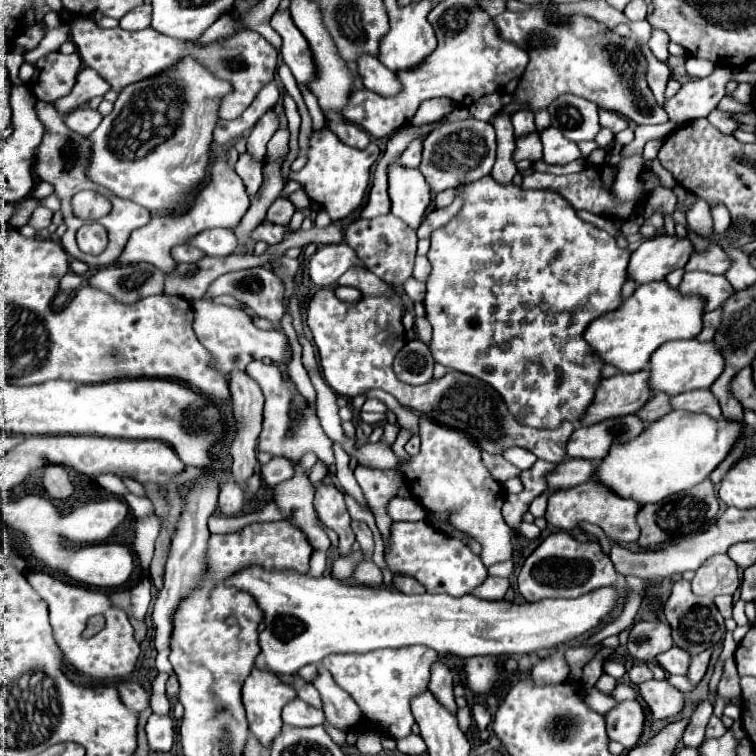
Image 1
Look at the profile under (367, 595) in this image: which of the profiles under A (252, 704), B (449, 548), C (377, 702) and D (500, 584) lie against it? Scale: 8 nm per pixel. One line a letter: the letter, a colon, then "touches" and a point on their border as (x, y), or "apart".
A: touches (267, 671)
B: touches (447, 594)
C: touches (358, 652)
D: touches (487, 600)

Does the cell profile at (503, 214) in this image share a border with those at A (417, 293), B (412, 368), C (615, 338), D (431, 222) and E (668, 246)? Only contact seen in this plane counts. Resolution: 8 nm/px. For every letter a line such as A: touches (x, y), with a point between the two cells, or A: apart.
A: touches (425, 291)
B: touches (431, 353)
C: touches (587, 327)
D: touches (452, 218)
E: touches (627, 264)

